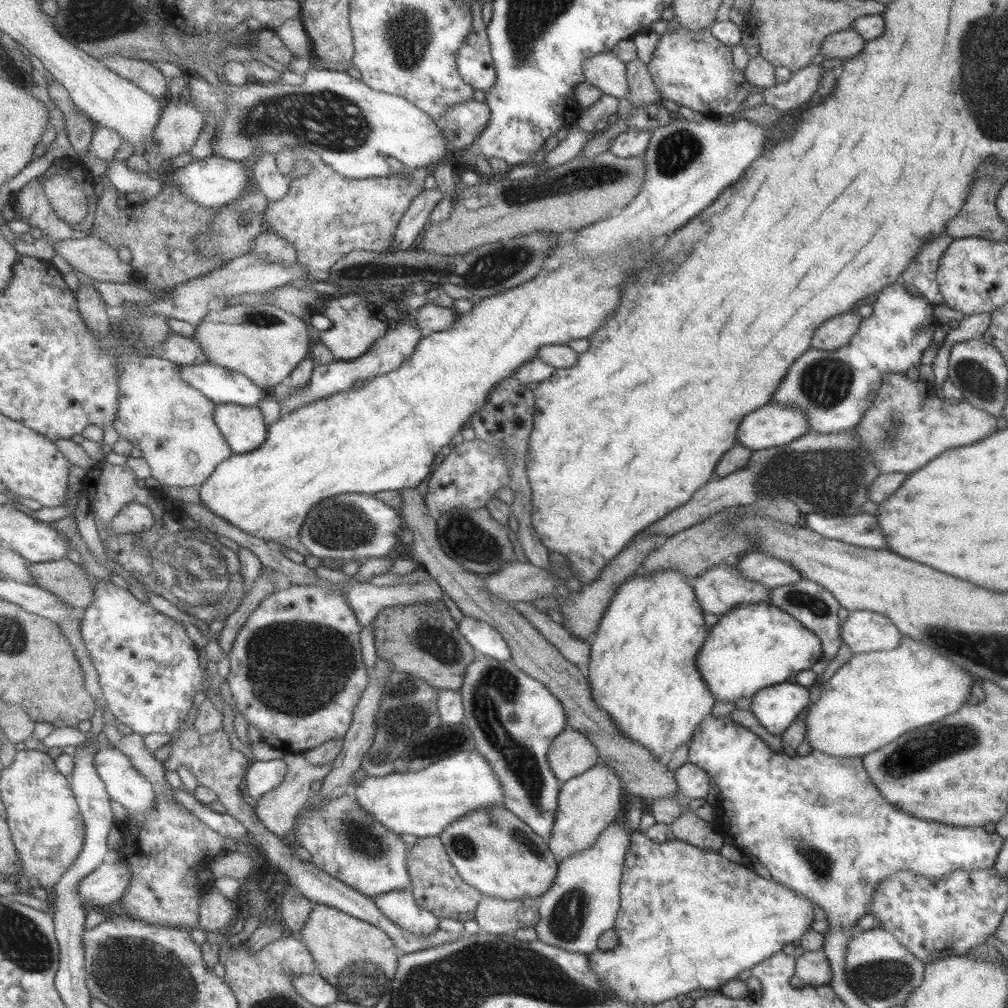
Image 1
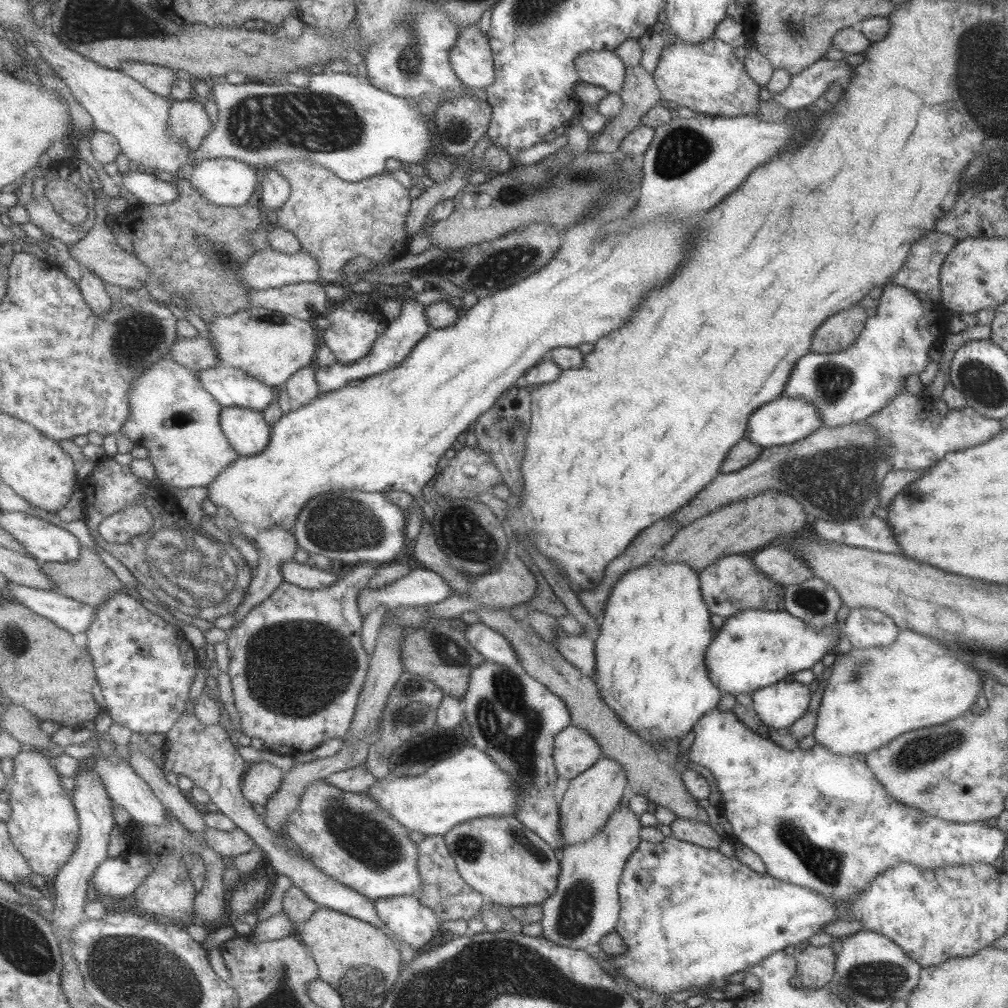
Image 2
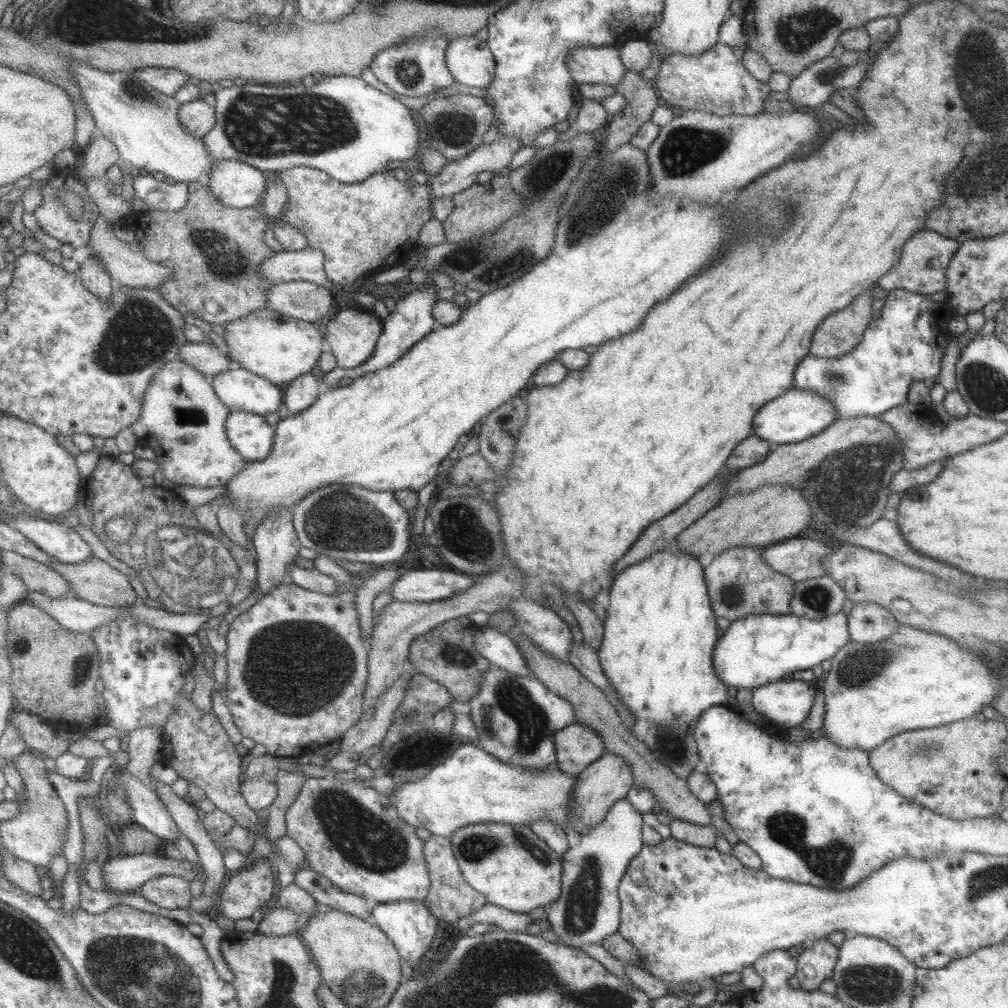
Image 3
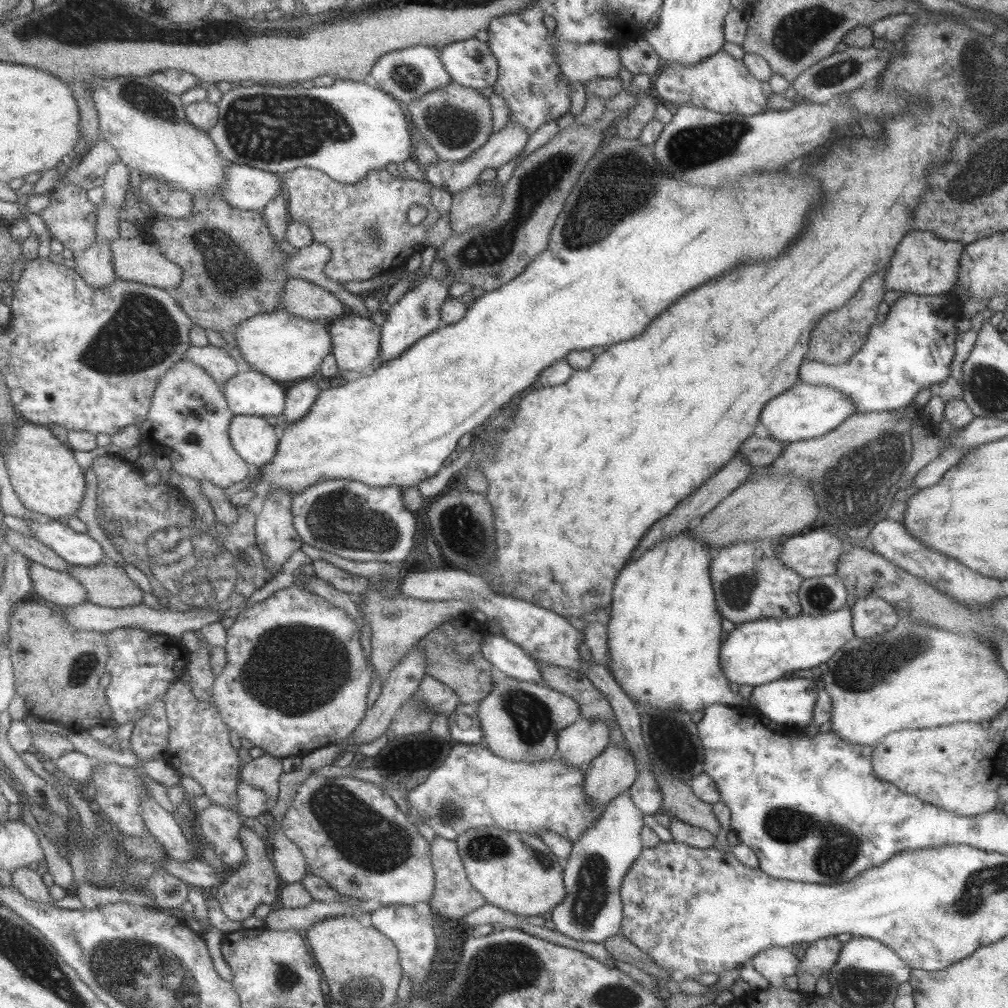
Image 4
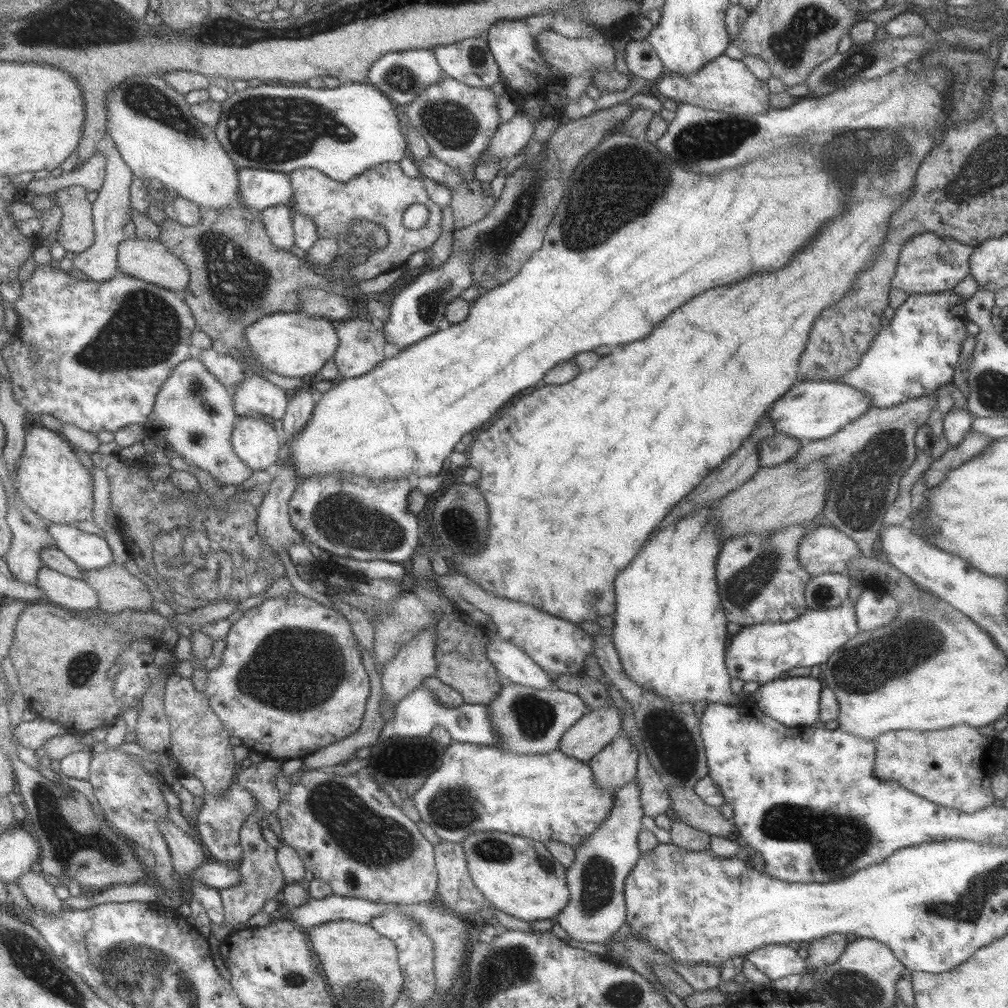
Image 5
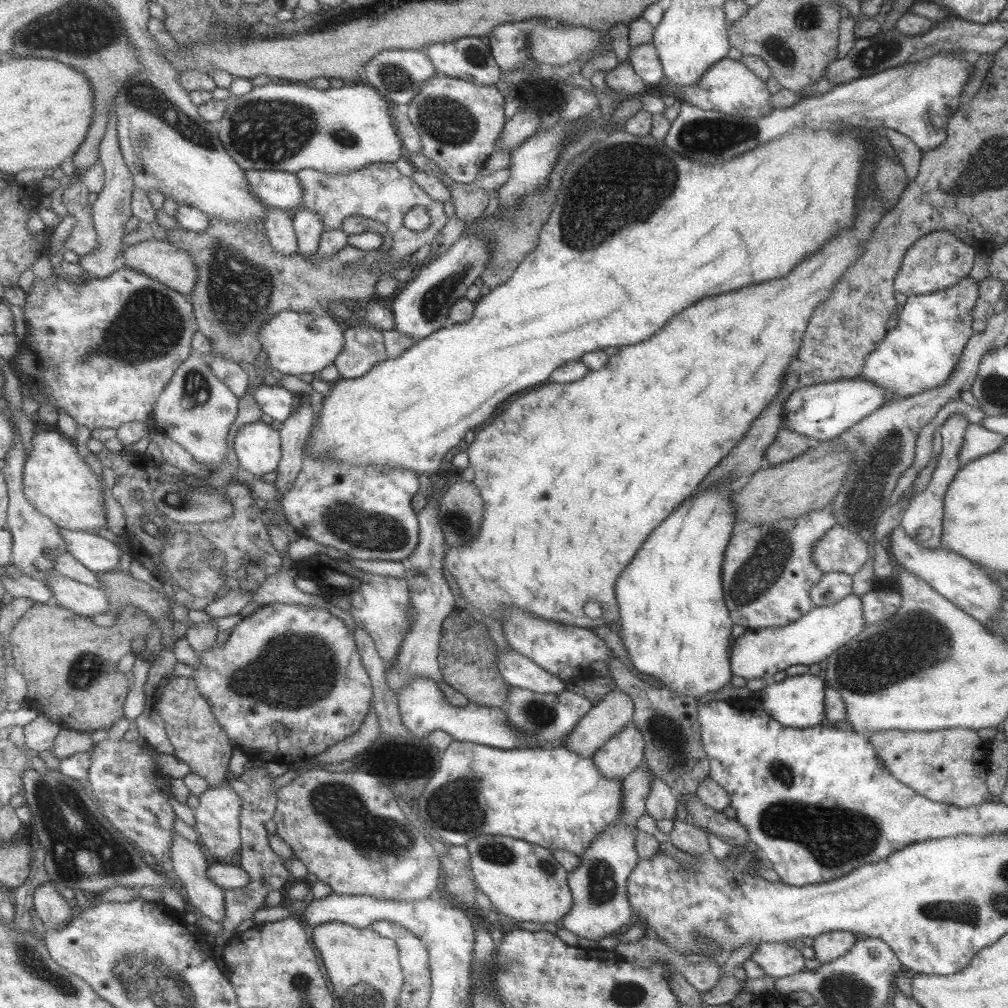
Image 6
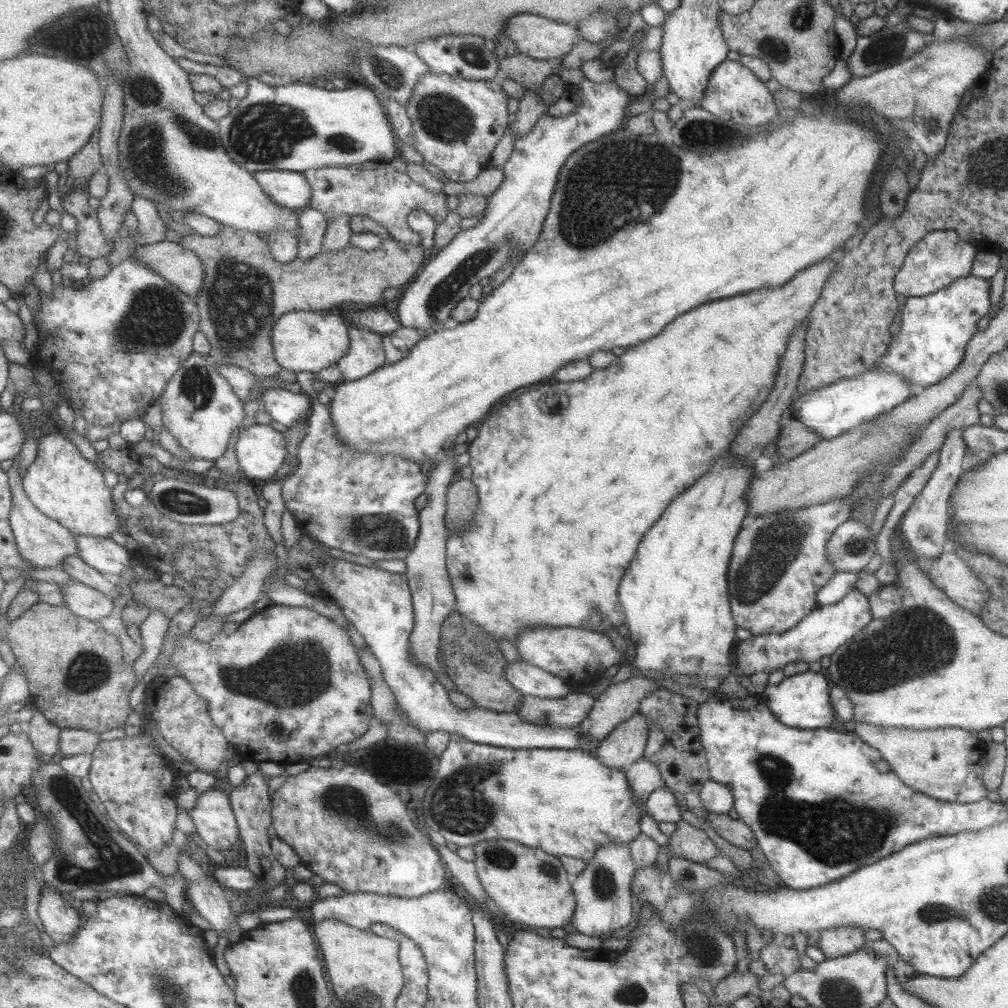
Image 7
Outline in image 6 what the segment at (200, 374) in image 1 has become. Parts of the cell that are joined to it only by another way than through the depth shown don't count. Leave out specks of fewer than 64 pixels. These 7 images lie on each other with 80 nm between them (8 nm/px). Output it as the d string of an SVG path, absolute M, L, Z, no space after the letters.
M261 383L254 388L252 396L263 413L282 423L292 416L301 402L300 394L290 392L279 384Z

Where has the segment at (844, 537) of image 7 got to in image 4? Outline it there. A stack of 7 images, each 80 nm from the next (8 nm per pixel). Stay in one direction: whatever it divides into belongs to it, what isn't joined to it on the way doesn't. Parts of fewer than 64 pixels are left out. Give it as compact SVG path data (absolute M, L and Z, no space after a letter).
M823 528L807 530L786 537L776 548L776 558L783 566L796 572L801 578L817 578L833 575L835 561L853 542L841 541Z

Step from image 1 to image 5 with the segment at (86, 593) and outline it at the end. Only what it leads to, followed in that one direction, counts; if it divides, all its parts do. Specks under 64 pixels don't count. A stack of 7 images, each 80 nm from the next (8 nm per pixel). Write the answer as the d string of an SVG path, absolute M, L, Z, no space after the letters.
M110 564L97 570L84 569L84 579L100 596L99 609L120 613L127 609L153 610L149 588L124 564Z

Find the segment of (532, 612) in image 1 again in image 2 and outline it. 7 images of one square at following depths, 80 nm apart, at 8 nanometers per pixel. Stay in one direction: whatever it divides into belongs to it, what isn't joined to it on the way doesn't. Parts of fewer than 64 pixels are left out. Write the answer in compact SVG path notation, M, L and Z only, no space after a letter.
M559 631L554 638L554 646L572 666L595 680L594 642L591 639L583 634L573 635Z

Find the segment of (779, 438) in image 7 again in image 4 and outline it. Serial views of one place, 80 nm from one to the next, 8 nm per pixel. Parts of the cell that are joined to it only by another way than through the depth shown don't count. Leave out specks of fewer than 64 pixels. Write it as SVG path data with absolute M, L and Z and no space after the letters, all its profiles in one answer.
M751 435L739 445L737 454L741 455L753 468L761 468L775 460L779 454L783 454L781 450L785 445L785 442L779 442L769 436L757 438Z

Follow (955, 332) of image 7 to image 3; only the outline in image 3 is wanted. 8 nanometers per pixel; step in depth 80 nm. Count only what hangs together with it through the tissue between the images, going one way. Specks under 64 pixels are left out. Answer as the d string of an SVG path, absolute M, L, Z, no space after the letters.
M905 289L888 290L880 310L881 316L869 322L863 331L862 339L848 353L840 357L823 358L805 355L793 372L792 388L818 394L830 400L838 420L883 414L892 406L907 400L907 389L912 380L923 381L925 378L936 380L943 350L947 342L954 337L946 330L945 321L941 320L945 314L945 309L941 311L942 305L941 302L929 300L925 295Z

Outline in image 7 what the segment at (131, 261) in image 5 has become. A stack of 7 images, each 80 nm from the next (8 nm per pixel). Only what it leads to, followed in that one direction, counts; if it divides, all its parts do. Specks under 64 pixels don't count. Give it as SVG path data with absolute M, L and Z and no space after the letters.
M175 241L141 246L135 259L195 298L204 286L205 267L199 256Z

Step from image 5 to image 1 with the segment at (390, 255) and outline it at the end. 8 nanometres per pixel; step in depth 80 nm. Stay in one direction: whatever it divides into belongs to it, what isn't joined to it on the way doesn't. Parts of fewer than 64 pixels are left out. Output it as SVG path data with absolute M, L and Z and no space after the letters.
M285 147L276 156L281 173L291 176L294 166L299 159L307 159L313 163L311 173L293 179L291 190L283 200L270 202L264 212L264 219L268 231L281 235L287 239L299 253L298 260L306 268L309 276L314 281L328 280L330 268L337 264L341 258L345 258L353 250L369 250L369 252L391 252L395 232L399 228L401 220L412 206L414 198L425 191L425 178L419 180L406 174L405 177L393 175L391 177L373 178L347 178L339 174L325 159L309 147Z

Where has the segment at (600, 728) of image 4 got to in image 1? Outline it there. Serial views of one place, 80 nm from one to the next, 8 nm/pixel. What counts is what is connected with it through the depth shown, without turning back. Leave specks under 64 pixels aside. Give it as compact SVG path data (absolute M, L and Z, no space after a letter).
M572 729L563 730L548 748L548 765L561 782L589 770L598 760L595 746Z

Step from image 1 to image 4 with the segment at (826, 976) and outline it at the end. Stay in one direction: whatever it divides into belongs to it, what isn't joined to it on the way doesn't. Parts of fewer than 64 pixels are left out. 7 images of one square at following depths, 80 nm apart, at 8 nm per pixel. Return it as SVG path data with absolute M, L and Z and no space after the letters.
M835 937L818 939L810 944L797 963L795 976L799 992L815 992L815 981L828 974L829 969L837 962L841 948L842 944Z

